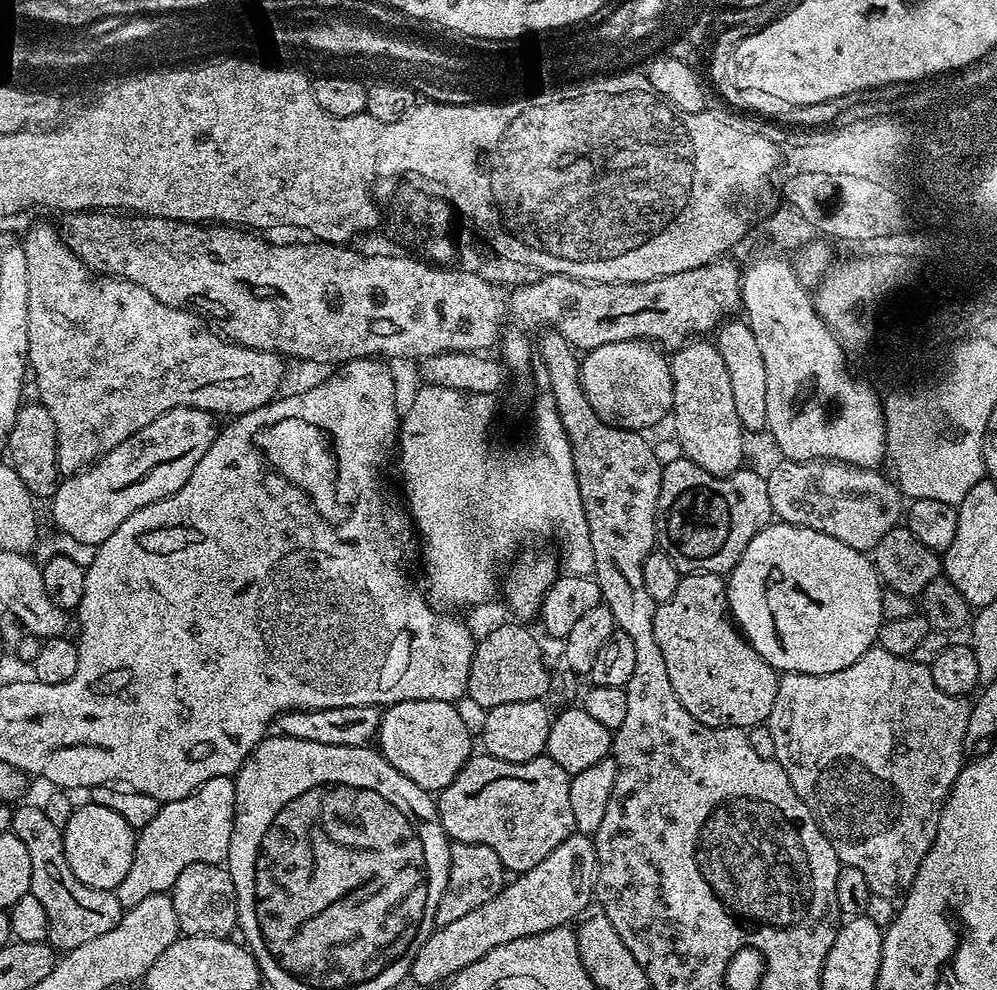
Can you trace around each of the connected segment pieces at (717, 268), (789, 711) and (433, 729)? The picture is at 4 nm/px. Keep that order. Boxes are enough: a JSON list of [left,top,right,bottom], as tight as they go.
[[516,258,742,350],[766,646,972,902],[378,700,473,794]]

